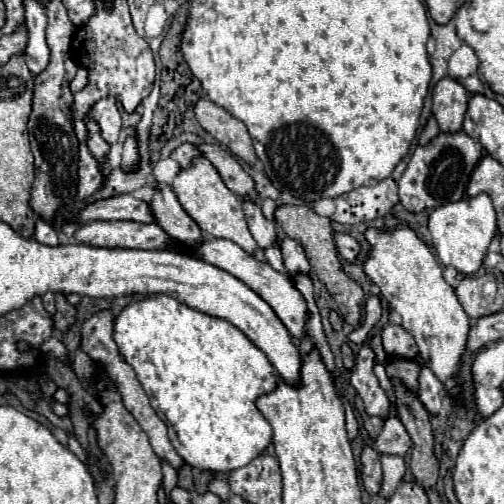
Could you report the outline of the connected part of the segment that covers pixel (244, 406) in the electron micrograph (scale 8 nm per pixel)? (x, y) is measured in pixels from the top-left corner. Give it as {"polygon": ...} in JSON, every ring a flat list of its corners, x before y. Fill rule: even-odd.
{"polygon":[[150,295,132,301,114,321,118,353,132,365,150,405,166,421,168,437,178,455,196,469,230,473,258,457,272,439,272,427,256,407,256,399,276,387,276,371,268,357,232,323,196,311,170,295]]}

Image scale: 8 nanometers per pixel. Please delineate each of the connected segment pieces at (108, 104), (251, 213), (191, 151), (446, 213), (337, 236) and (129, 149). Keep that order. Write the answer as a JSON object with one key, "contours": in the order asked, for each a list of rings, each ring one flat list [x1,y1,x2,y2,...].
{"contours":[[[112,95,96,101,90,109,90,119,98,121,100,125,100,133,102,139,108,143,116,143,118,141,118,133,120,133,120,111,116,107,116,99]],[[244,199,242,207,244,207,244,213,246,213,246,221,248,221,250,233,252,233,252,237,256,239,258,247,262,247,262,249,270,247,270,245,276,241,276,223,268,221,268,219,262,215,260,205,256,205,256,203,250,201,250,199]],[[184,143,184,145,180,145,178,149,174,149,170,157,172,157,174,161,178,161,182,169,188,169,188,167,190,167,190,161,192,161,194,157,198,157,198,155,200,155,200,151,198,151,194,145]],[[480,193,470,199,460,199,436,207,430,213,428,229,432,235,432,247,442,265,452,265,464,275,472,275,482,265,486,249,496,233,496,213,492,201,486,193]],[[336,231,334,233,334,245,336,245,340,257,346,259,346,261,354,261,356,255,358,255,358,249,360,249,358,243,344,231]],[[130,131,126,143,124,143,124,153,122,153,122,169,124,171,134,171,138,165,138,149,136,149,136,139,134,131]]]}

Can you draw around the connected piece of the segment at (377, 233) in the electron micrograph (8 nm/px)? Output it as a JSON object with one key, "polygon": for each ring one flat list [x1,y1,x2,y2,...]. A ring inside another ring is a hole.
{"polygon":[[368,227,364,239,370,245,362,263,364,273,380,287,380,293,390,307,400,313,402,327,416,339,424,363,440,381,446,381,458,371,466,335,470,331,470,319,458,303,454,289,444,281,442,265,438,263,434,251,410,227]]}

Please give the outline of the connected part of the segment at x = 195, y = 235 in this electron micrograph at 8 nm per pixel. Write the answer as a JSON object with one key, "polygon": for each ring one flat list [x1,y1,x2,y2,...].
{"polygon":[[158,183,152,195,152,201,148,205,150,205,150,211,154,213,156,225,162,227,172,239,188,243,188,245,196,245,202,241,200,227,182,209,170,185]]}

